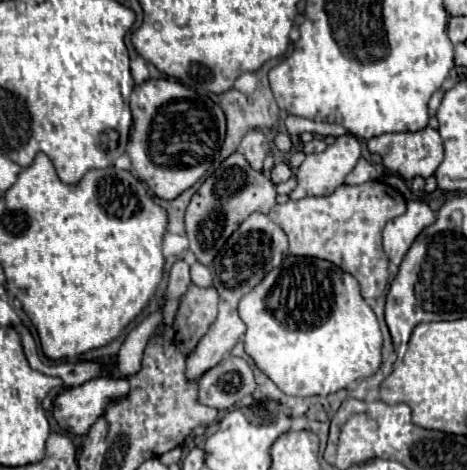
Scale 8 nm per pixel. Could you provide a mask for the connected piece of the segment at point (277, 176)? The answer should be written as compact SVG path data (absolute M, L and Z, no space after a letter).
M284 161L276 163L276 165L274 165L274 169L272 169L272 181L274 181L274 185L288 181L288 179L290 179L290 175L292 175L292 169L290 169L290 165L288 165L288 163L284 163Z

